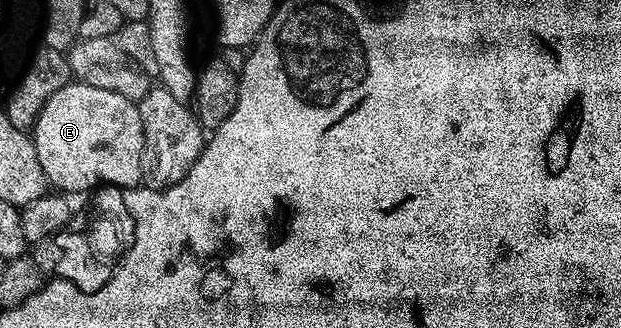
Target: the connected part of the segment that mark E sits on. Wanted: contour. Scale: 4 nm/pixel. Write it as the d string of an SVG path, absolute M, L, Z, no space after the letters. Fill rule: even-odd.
M78 81L65 84L45 101L33 128L33 138L37 151L37 161L45 173L48 184L63 193L71 191L94 192L106 185L108 187L140 186L141 149L143 148L143 122L139 108L121 93L109 89L97 89L97 85L85 85Z

